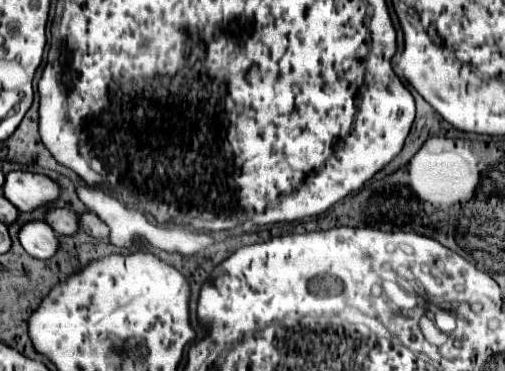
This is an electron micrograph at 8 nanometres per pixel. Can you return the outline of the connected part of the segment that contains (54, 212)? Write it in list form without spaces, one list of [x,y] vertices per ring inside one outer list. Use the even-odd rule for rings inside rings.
[[[49,207],[45,211],[45,223],[49,221],[49,227],[55,229],[59,235],[73,235],[79,231],[77,225],[77,213],[65,207]]]

